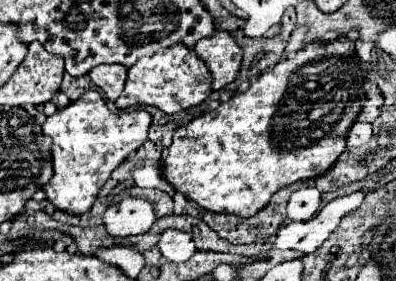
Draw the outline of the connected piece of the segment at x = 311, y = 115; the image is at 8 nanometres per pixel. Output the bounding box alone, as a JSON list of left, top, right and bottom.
[162,36,366,218]

